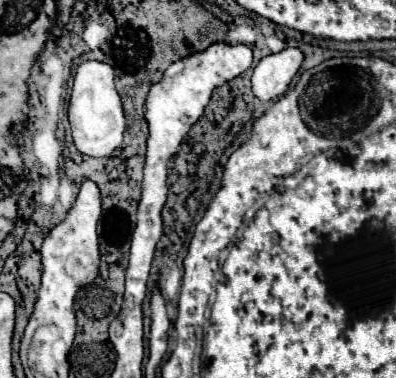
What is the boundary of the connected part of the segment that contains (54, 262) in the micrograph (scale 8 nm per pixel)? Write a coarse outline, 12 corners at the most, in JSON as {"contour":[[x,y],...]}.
{"contour":[[83,182],[41,246],[41,288],[21,350],[41,324],[75,336],[81,262],[99,256],[101,194]]}

